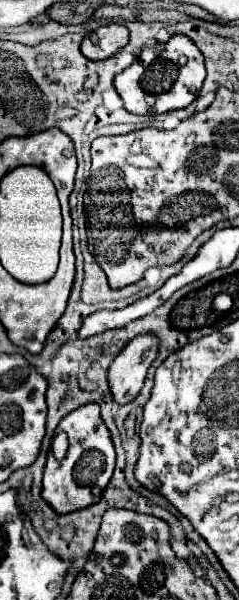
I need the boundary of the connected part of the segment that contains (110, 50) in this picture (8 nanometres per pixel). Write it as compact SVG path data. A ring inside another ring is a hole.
M103 25L89 33L81 43L81 53L91 61L103 61L119 53L129 43L129 31L125 25Z

